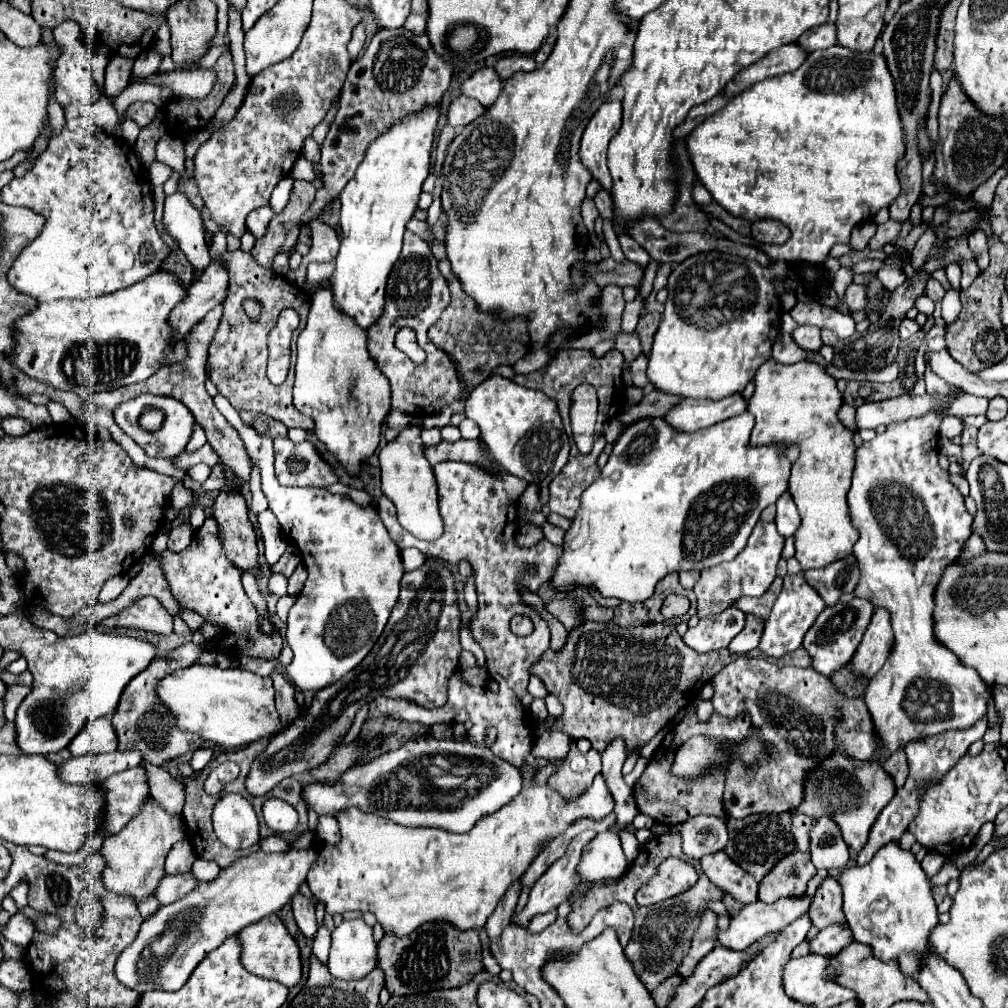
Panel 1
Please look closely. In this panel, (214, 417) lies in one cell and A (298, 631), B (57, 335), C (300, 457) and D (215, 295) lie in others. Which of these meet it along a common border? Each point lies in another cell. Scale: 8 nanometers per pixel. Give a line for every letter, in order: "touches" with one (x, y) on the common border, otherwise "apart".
A: touches (234, 428)
B: touches (159, 369)
C: apart
D: touches (201, 318)

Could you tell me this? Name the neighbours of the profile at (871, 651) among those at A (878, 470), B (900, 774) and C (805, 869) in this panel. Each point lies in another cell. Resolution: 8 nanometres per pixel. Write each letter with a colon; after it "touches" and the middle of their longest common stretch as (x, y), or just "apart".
A: touches (893, 640)
B: apart
C: apart

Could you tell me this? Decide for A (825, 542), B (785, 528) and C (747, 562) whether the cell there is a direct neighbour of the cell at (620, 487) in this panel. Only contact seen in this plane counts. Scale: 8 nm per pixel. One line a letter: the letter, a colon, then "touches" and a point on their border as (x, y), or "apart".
A: touches (774, 446)
B: touches (779, 496)
C: touches (739, 552)

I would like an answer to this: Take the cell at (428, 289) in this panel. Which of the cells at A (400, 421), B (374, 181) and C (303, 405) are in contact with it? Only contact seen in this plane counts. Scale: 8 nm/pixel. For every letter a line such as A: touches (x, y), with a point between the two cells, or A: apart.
A: touches (403, 411)
B: touches (387, 280)
C: touches (379, 369)

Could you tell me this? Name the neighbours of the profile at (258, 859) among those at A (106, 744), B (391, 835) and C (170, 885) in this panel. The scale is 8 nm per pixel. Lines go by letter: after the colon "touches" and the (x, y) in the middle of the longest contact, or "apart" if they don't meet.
A: apart
B: touches (314, 865)
C: touches (183, 896)

